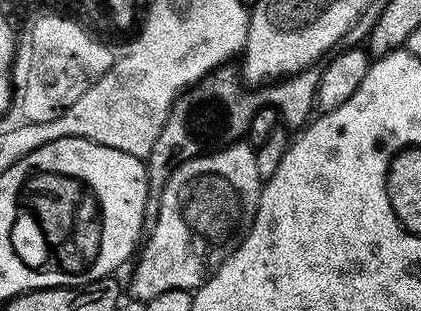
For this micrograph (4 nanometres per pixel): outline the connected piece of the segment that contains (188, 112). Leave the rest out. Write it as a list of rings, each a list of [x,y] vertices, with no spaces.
[[[230,64],[219,66],[211,74],[206,74],[199,82],[194,83],[189,90],[182,91],[174,101],[164,128],[160,136],[156,136],[156,144],[152,144],[149,158],[145,159],[150,191],[144,204],[143,239],[150,238],[156,228],[156,219],[160,217],[160,200],[174,169],[188,160],[199,158],[201,154],[215,149],[219,144],[245,139],[250,133],[252,116],[263,103],[275,107],[281,121],[291,131],[301,131],[311,121],[316,110],[314,97],[318,87],[317,69],[301,70],[299,74],[291,74],[288,78],[267,85],[261,91],[261,98],[258,92],[244,85],[239,71],[232,67]]]

